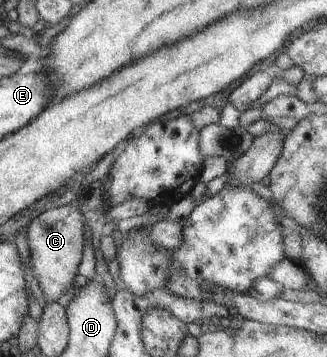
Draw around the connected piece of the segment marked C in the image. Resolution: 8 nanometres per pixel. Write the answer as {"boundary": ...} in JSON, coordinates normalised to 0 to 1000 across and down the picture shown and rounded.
{"boundary":[[[202,574],[131,591],[83,639],[101,770],[119,793],[141,849],[174,846],[183,826],[217,812],[226,798],[226,776],[239,770],[257,703],[257,650],[251,644],[257,627],[248,605],[251,597],[226,574]]]}

